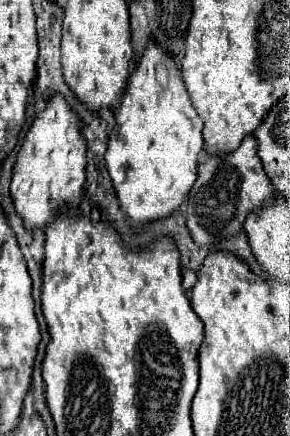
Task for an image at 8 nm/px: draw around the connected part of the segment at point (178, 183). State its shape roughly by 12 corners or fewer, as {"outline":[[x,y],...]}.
{"outline":[[150,41],[106,167],[132,229],[180,209],[202,119]]}

